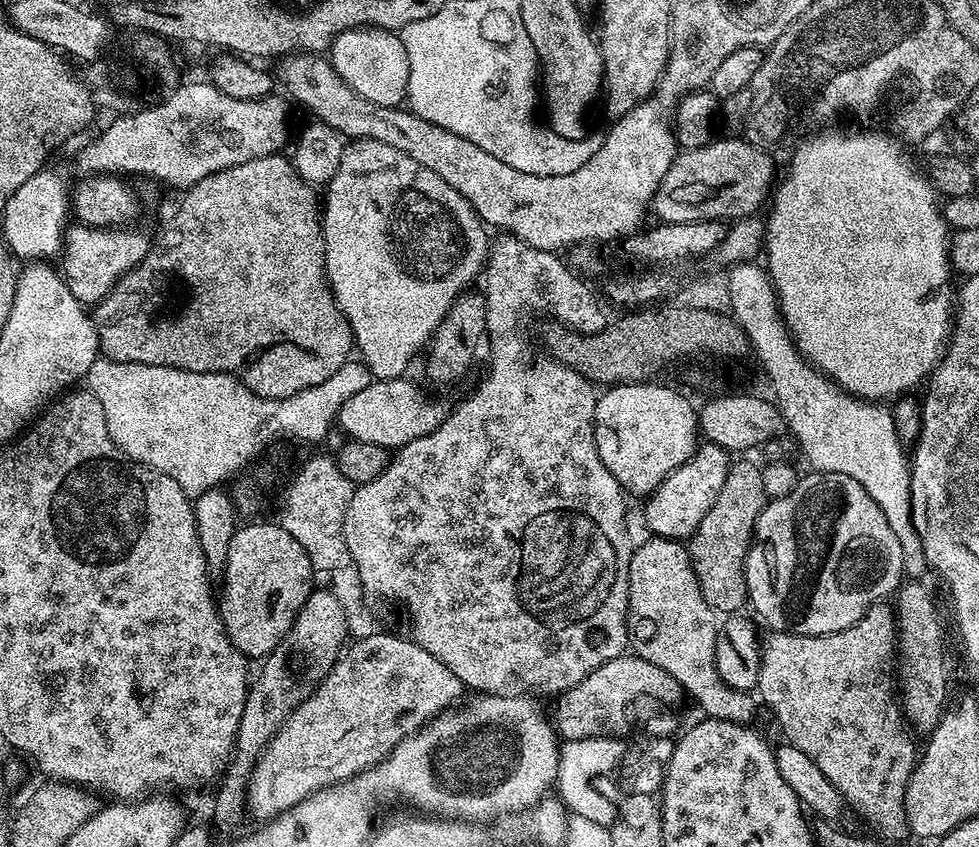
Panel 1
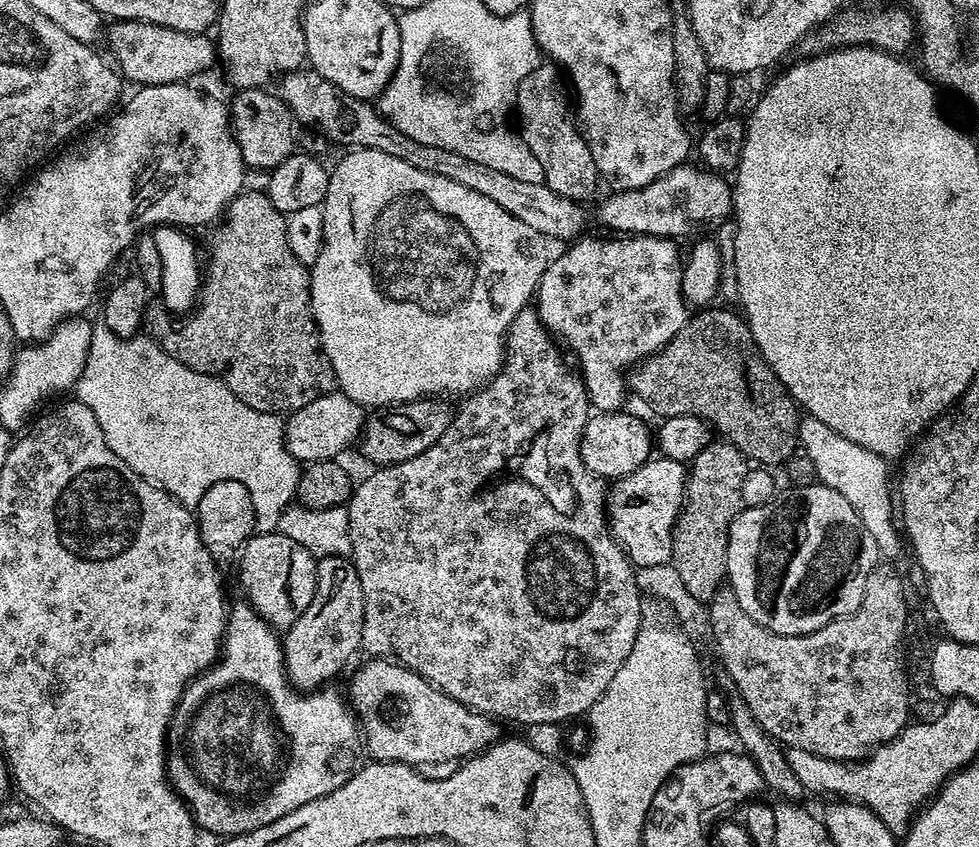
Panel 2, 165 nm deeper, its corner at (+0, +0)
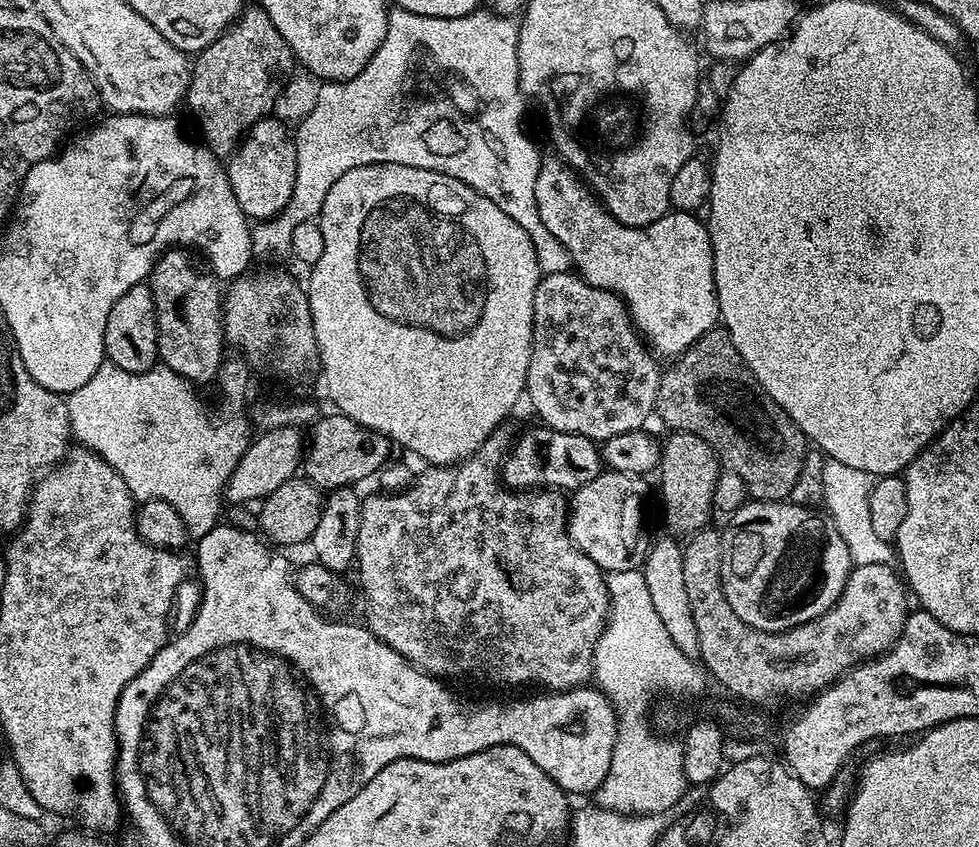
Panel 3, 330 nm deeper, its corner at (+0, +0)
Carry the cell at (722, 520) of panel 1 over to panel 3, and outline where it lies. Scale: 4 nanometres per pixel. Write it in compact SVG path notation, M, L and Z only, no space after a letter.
M675 430L667 433L668 441L663 441L660 450L660 466L658 477L660 476L660 496L664 499L664 520L668 523L667 531L677 538L687 538L693 532L699 532L701 528L709 523L708 520L714 516L712 499L714 498L714 486L718 482L722 465L717 457L716 451L698 434L689 432L678 432Z

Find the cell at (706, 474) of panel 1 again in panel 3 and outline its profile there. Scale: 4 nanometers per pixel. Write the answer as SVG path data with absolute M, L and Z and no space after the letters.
M604 470L571 493L568 536L605 574L643 569L650 547L650 535L644 525L644 495L648 492L644 482L644 476Z

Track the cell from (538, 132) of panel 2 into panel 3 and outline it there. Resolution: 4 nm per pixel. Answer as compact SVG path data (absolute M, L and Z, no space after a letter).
M559 158L541 159L540 169L538 170L538 182L534 182L534 202L538 202L538 214L542 217L542 222L546 225L546 230L550 230L550 234L554 234L554 238L558 238L558 242L562 242L562 246L566 246L566 250L572 259L572 268L583 278L590 286L598 286L602 290L610 290L614 295L623 300L624 305L628 307L628 312L632 315L632 323L635 324L637 332L646 341L649 349L657 357L672 356L671 358L679 358L684 355L684 351L694 342L698 342L698 338L702 338L702 334L713 331L717 327L720 320L720 307L716 301L716 283L714 282L714 250L710 242L710 234L708 233L707 223L703 219L700 220L688 210L670 210L662 218L658 218L658 222L654 222L645 228L628 228L622 222L618 222L618 218L614 218L608 213L607 208L594 195L587 183L582 182L581 177L577 175L573 169L569 168L563 160Z

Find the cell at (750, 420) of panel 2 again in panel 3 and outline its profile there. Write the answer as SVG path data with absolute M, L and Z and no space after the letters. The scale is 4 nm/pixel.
M713 330L702 334L675 361L673 368L663 369L658 394L656 395L655 415L665 424L665 429L698 434L716 451L717 457L727 471L738 474L746 482L749 497L758 500L788 500L794 490L794 482L802 471L803 459L810 449L804 431L776 405L762 390L762 386L752 377L742 354L723 330Z

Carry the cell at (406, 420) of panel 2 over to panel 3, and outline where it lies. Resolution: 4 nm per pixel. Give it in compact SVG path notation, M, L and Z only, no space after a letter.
M321 415L311 425L312 433L307 433L306 451L302 457L303 475L321 490L356 486L359 480L364 480L367 476L375 477L390 460L388 437L361 424L355 424L345 416L331 415Z

